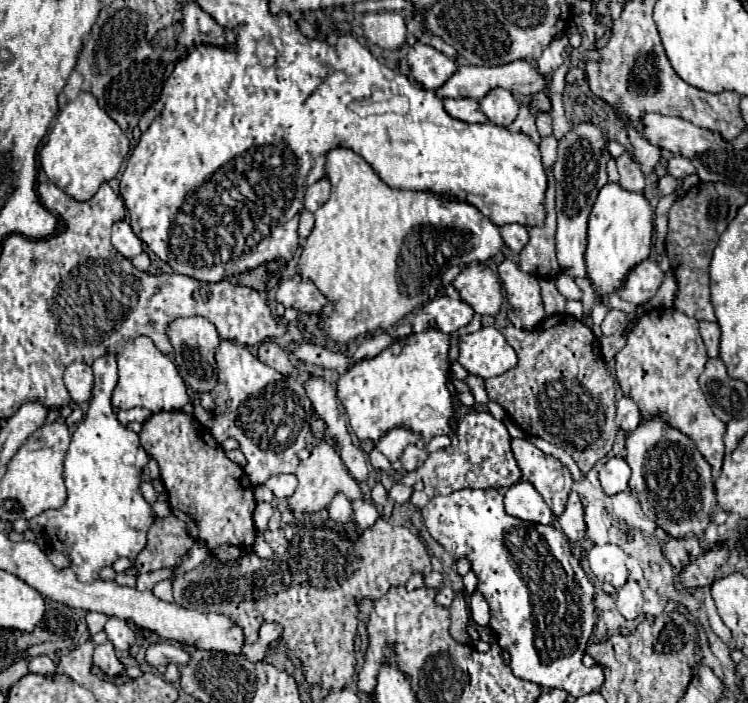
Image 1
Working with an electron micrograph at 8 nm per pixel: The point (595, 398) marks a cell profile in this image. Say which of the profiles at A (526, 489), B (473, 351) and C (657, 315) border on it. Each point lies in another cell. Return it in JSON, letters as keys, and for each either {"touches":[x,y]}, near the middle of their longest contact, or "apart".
{"A":"apart","B":{"touches":[513,350]},"C":{"touches":[615,378]}}

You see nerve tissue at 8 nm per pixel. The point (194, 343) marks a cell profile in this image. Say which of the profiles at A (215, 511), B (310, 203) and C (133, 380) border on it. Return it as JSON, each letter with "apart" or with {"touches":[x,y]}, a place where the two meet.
{"A":{"touches":[200,422]},"B":"apart","C":{"touches":[179,372]}}

